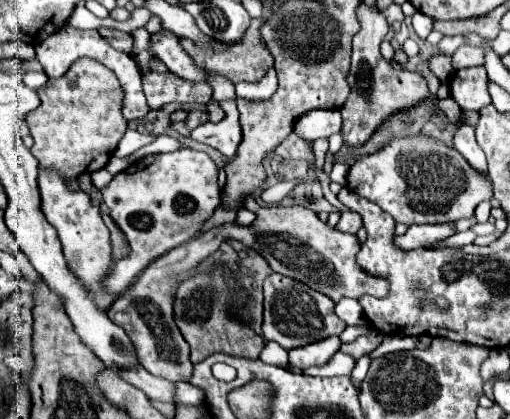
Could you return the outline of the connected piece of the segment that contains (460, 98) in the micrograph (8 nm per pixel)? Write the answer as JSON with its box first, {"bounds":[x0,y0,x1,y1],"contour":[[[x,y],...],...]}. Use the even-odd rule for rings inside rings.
{"bounds":[450,67,492,109],"contour":[[[468,67],[458,69],[450,81],[450,95],[462,109],[488,107],[492,97],[488,93],[488,73],[484,67]]]}

